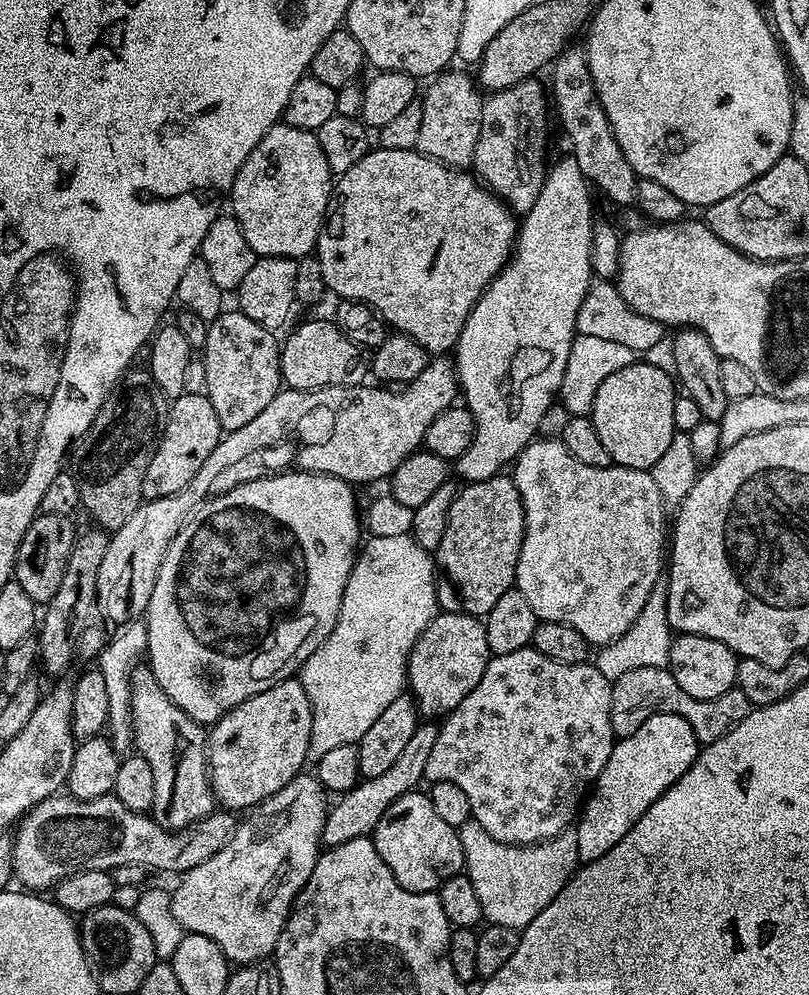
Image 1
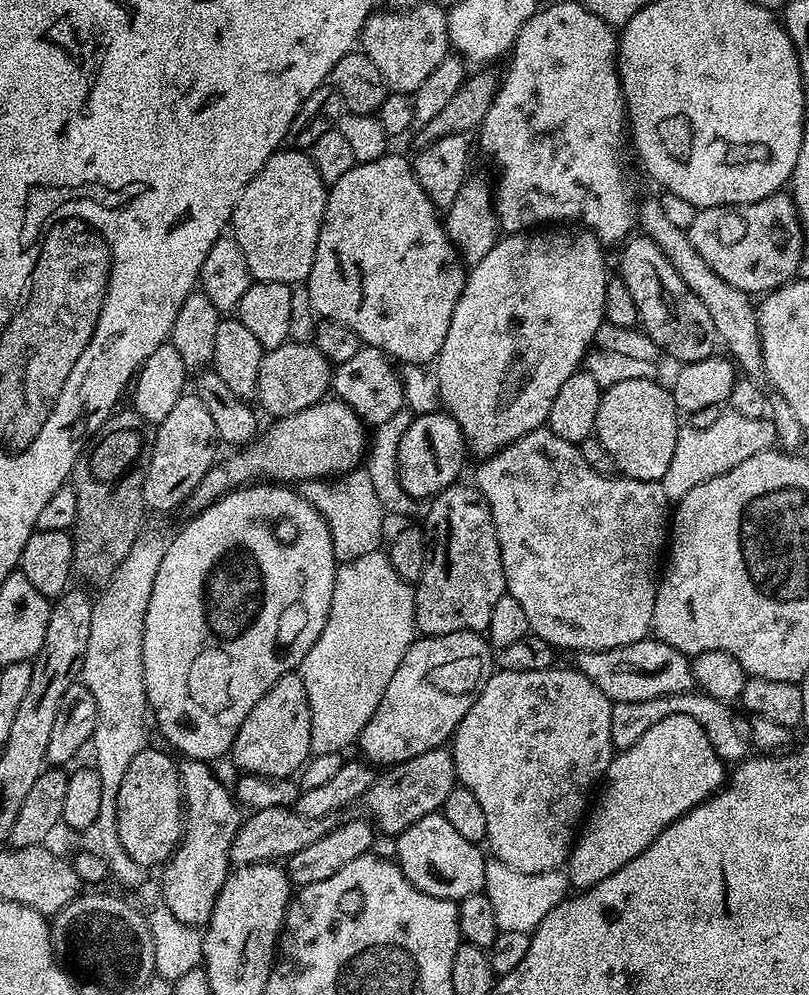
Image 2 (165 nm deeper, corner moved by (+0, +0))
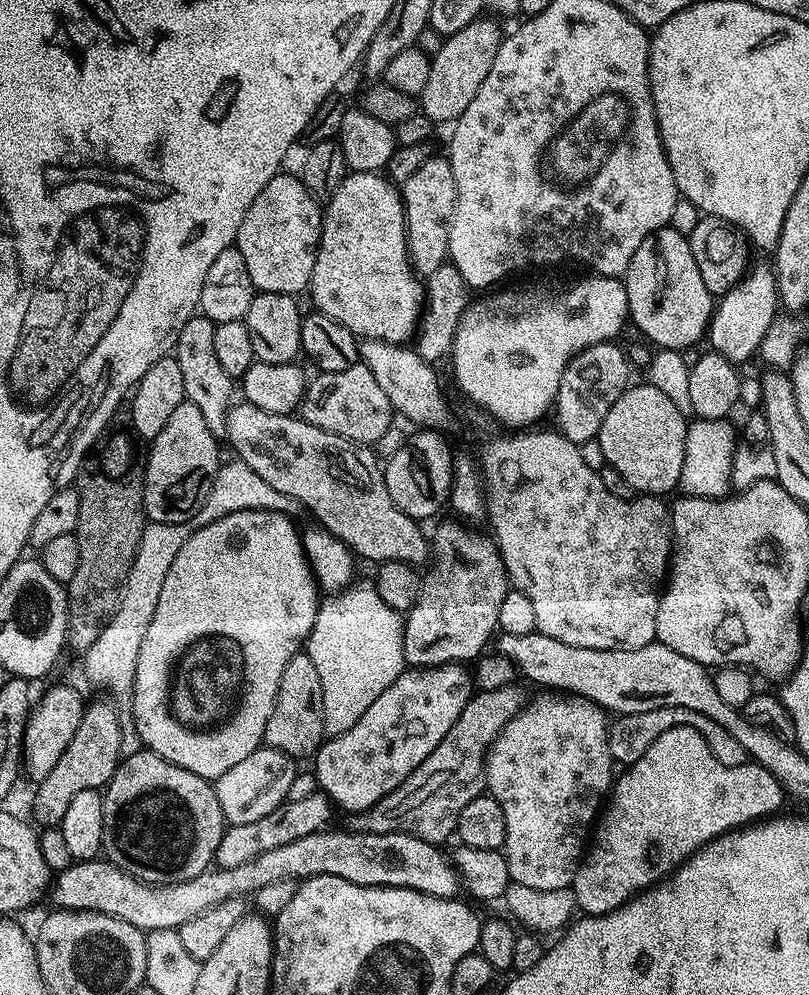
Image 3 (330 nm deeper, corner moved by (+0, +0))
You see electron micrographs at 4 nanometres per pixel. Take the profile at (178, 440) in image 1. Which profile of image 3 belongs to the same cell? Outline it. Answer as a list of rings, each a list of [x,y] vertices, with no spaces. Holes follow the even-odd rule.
[[[179,404],[166,426],[150,441],[148,461],[144,464],[142,499],[144,515],[153,524],[181,524],[192,520],[206,502],[206,494],[222,463],[218,438],[206,426],[198,406]]]

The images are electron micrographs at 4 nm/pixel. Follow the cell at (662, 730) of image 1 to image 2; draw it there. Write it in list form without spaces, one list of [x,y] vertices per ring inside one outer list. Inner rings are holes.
[[[686,714],[662,718],[662,722],[650,726],[650,730],[646,730],[646,734],[642,734],[634,746],[613,755],[606,773],[606,783],[599,789],[600,797],[593,808],[591,805],[566,861],[569,885],[573,889],[583,890],[593,888],[602,882],[602,878],[610,878],[610,874],[622,870],[626,862],[638,858],[638,854],[642,854],[646,846],[650,846],[650,842],[654,842],[662,830],[666,830],[666,826],[673,824],[679,816],[686,815],[703,800],[710,799],[725,783],[725,761],[720,760],[714,746],[710,746],[710,738],[706,738],[702,726],[698,726],[694,718],[686,718]]]

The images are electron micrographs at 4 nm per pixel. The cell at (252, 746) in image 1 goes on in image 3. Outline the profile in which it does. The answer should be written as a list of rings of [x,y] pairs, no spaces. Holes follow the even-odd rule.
[[[301,650],[293,654],[290,662],[286,662],[286,670],[282,670],[276,705],[264,731],[264,744],[287,752],[295,758],[301,758],[311,757],[325,739],[322,682],[318,678],[318,669],[308,657],[307,651]]]

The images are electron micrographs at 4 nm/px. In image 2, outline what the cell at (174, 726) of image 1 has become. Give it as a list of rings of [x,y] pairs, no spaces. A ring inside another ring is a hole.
[[[181,759],[180,785],[184,795],[184,834],[176,853],[163,865],[160,888],[164,891],[163,907],[193,926],[207,925],[212,917],[216,895],[230,875],[232,843],[242,823],[241,805],[235,795],[212,773],[213,765],[203,760]]]

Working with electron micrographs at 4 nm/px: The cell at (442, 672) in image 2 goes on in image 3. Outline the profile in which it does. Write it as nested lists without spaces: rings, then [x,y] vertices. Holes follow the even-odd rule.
[[[460,664],[405,670],[342,734],[325,739],[314,753],[319,791],[337,809],[363,814],[390,794],[446,738],[470,699],[470,672]]]

